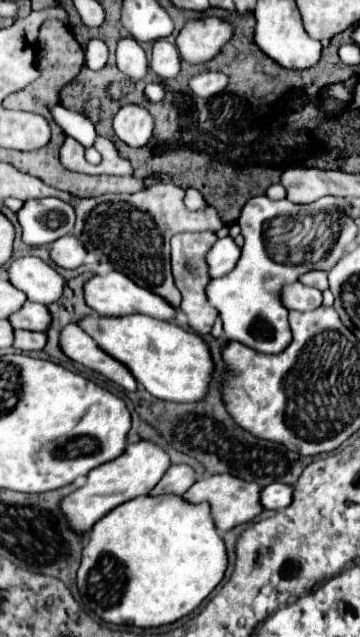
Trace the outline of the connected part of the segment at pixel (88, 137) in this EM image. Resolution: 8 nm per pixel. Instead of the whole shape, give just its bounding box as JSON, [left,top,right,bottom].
[52,105,96,147]

